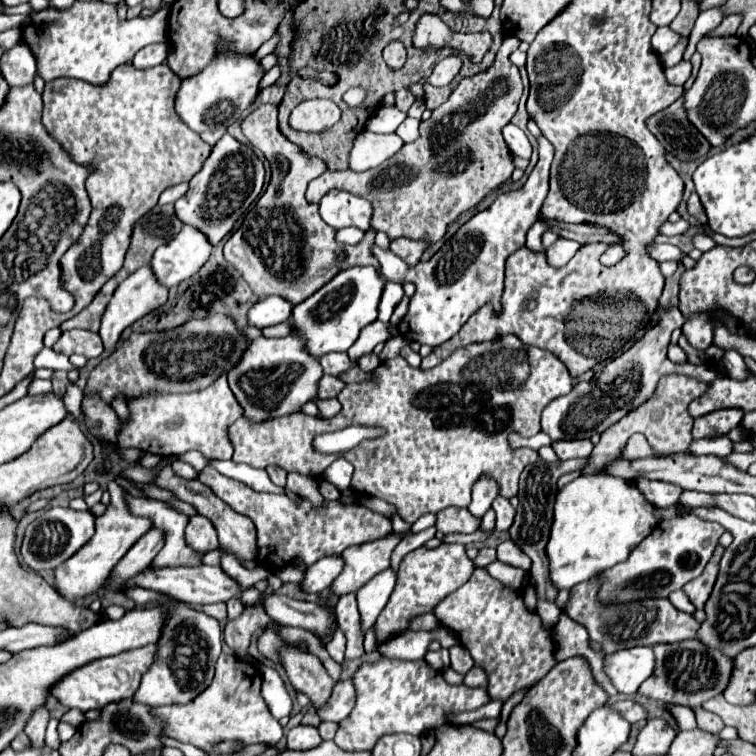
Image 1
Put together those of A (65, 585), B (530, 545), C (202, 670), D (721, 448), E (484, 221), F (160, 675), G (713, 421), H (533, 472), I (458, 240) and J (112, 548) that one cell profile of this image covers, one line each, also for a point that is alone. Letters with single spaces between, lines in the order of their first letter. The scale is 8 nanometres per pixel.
A J
B H
C F
D
E I
G

